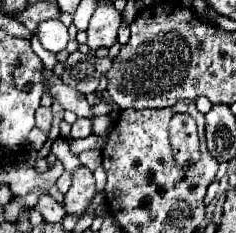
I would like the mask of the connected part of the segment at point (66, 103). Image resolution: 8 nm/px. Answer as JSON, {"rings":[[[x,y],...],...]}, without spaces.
{"rings":[[[46,72],[46,84],[48,84],[46,92],[50,92],[52,98],[58,100],[64,110],[70,110],[80,118],[88,118],[88,120],[94,118],[92,106],[86,102],[84,94],[80,94],[80,92],[76,92],[76,88],[70,88],[64,82],[60,82],[54,72]]]}

